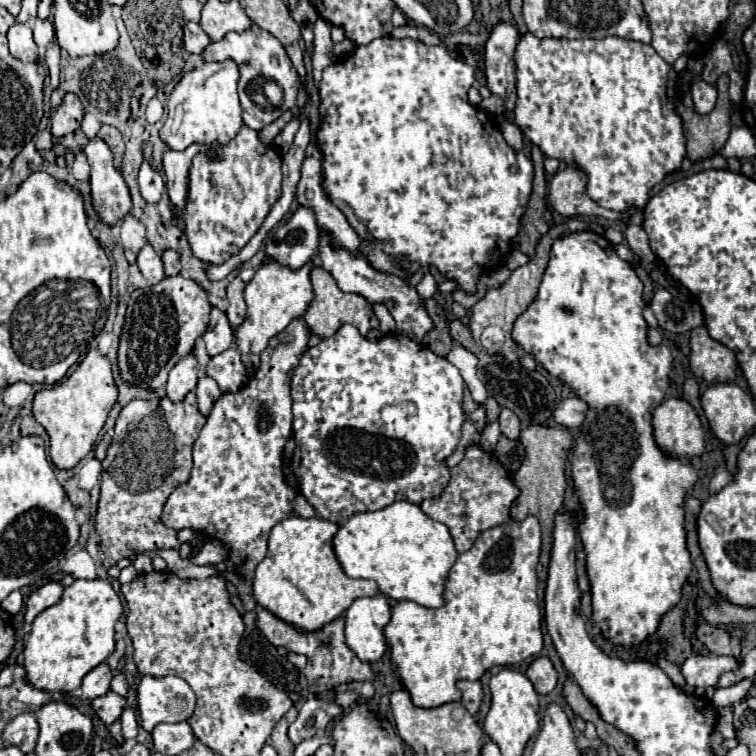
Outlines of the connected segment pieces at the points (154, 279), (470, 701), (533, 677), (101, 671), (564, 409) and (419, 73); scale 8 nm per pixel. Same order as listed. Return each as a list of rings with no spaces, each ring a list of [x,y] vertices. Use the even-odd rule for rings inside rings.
[[[146,244],[140,252],[138,252],[138,260],[136,260],[142,276],[148,280],[150,286],[158,284],[164,278],[164,266],[162,266],[162,258],[160,254],[156,254],[156,250]]]
[[[458,680],[456,686],[462,692],[462,704],[472,716],[476,716],[482,702],[482,684],[478,680]]]
[[[546,656],[536,658],[530,664],[530,668],[526,670],[526,676],[530,678],[530,682],[534,684],[538,694],[552,692],[556,686],[556,680],[558,680],[558,672],[556,672],[554,664],[550,662],[550,658],[546,658]]]
[[[106,662],[96,666],[92,672],[86,674],[82,682],[82,694],[90,700],[100,698],[102,694],[106,694],[106,690],[110,690],[110,678],[112,678],[112,670],[108,668]]]
[[[570,396],[562,402],[558,402],[558,406],[554,408],[554,422],[556,424],[562,424],[566,428],[572,428],[572,430],[578,430],[584,416],[586,416],[586,402],[582,402],[578,396]]]
[[[378,38],[372,40],[366,46],[356,46],[356,50],[344,58],[334,62],[324,70],[322,82],[320,82],[320,98],[322,98],[322,128],[318,132],[320,148],[324,152],[324,188],[330,198],[330,202],[348,218],[352,228],[364,238],[362,244],[362,254],[370,258],[372,266],[376,270],[404,276],[404,260],[418,260],[420,266],[436,266],[446,278],[456,278],[458,288],[466,292],[476,290],[476,280],[482,272],[490,268],[498,268],[504,262],[504,254],[510,250],[510,240],[516,236],[520,218],[526,210],[530,192],[532,192],[532,162],[524,152],[516,152],[504,142],[500,130],[494,128],[494,120],[484,110],[480,110],[480,120],[478,120],[478,110],[468,102],[468,90],[474,82],[474,70],[456,58],[452,58],[446,48],[442,46],[426,46],[422,42],[414,40],[398,40],[398,38]]]

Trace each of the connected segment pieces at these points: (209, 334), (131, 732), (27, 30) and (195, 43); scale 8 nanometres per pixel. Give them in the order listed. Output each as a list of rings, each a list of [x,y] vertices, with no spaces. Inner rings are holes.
[[[212,308],[210,314],[210,326],[208,330],[202,334],[202,340],[206,342],[206,350],[208,356],[220,354],[222,350],[228,350],[234,342],[234,332],[228,324],[228,318],[224,312],[220,312],[218,308]]]
[[[126,708],[124,714],[122,714],[122,734],[124,738],[136,738],[138,734],[138,718],[136,718],[136,712],[132,708]]]
[[[14,24],[8,30],[8,44],[10,52],[14,58],[22,62],[36,62],[38,60],[38,50],[36,42],[32,38],[32,28],[26,24]]]
[[[188,22],[184,26],[184,48],[190,54],[202,54],[202,50],[210,44],[208,34],[194,22]]]

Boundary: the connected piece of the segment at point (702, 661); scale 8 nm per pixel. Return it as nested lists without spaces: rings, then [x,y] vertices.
[[[694,654],[682,664],[682,676],[692,688],[714,686],[722,672],[738,668],[736,660],[730,656],[702,656]]]

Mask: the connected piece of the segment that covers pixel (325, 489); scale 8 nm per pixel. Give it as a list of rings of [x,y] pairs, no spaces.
[[[344,324],[334,336],[320,340],[316,346],[310,346],[306,354],[300,358],[298,368],[294,370],[292,376],[292,414],[294,422],[292,428],[296,432],[296,458],[292,458],[292,470],[300,482],[300,490],[304,498],[314,506],[314,510],[336,524],[346,522],[350,514],[356,512],[374,512],[382,510],[398,500],[408,500],[412,504],[420,504],[426,498],[432,498],[440,494],[448,480],[450,480],[450,470],[446,466],[446,458],[454,454],[458,440],[460,440],[460,428],[466,420],[462,412],[462,392],[464,392],[464,380],[458,372],[456,366],[452,366],[446,358],[436,356],[428,346],[418,344],[402,334],[388,334],[378,340],[368,340],[364,338],[356,326]]]

